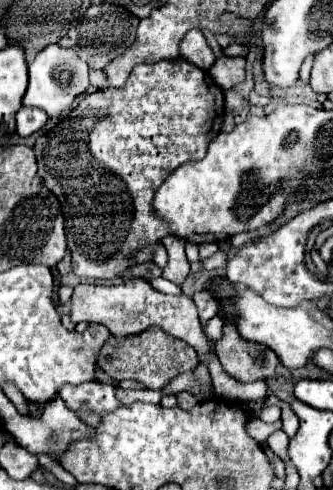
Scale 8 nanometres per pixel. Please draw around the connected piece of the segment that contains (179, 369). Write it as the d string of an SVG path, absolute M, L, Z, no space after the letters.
M151 327L141 335L127 339L117 339L115 335L111 335L107 345L99 353L99 369L103 369L109 377L113 377L115 381L133 379L143 383L147 389L163 389L171 379L175 379L185 371L195 369L197 365L199 359L195 349L185 341L171 337L159 327Z

